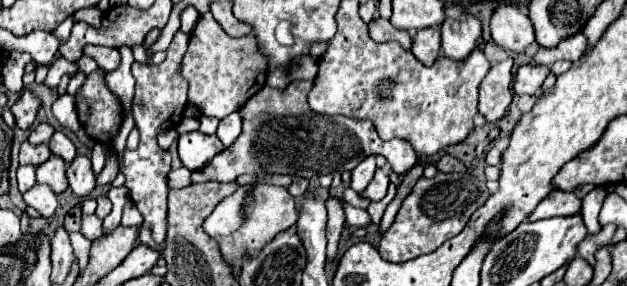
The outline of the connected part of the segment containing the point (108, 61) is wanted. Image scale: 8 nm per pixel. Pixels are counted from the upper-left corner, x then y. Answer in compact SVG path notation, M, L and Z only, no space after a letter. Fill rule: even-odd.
M87 45L83 53L97 61L97 65L105 71L115 71L121 65L121 55L115 47L101 47L101 45Z

